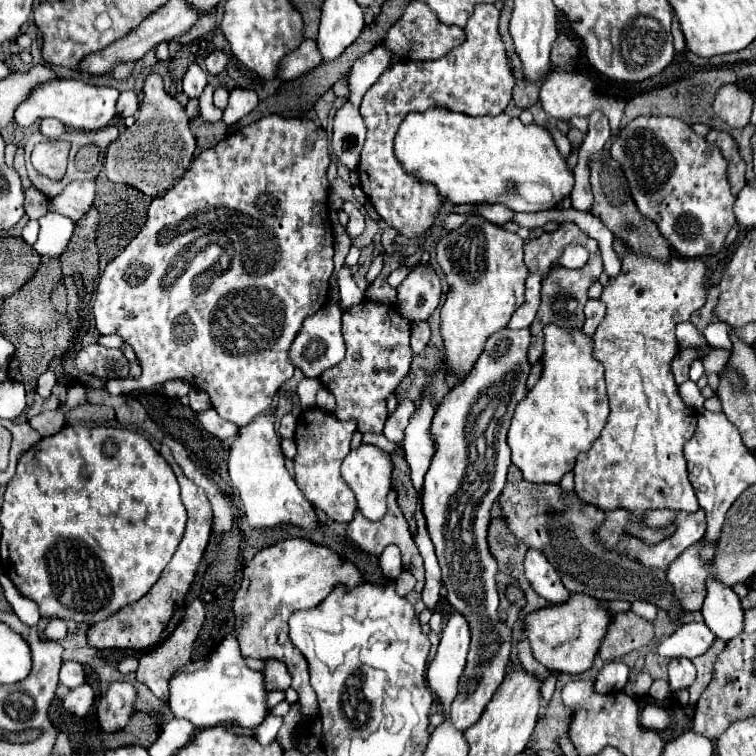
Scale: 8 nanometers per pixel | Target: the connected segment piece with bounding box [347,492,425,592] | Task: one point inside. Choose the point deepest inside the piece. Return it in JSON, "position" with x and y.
{"position":[373,537]}

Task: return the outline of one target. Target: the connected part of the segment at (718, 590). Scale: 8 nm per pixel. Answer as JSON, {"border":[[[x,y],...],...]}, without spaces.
{"border":[[[713,576],[707,580],[707,596],[701,614],[705,624],[721,640],[731,640],[743,630],[743,610],[739,596],[725,584],[719,584],[719,580]]]}

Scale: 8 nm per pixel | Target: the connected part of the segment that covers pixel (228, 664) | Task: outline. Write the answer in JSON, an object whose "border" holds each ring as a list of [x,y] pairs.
{"border":[[[235,630],[205,660],[197,660],[181,668],[171,678],[169,710],[175,718],[185,718],[199,730],[215,726],[257,728],[271,712],[267,706],[267,688],[261,672],[251,670],[239,652]]]}

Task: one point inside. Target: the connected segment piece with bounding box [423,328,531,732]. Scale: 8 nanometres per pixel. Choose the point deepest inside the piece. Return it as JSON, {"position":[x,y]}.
{"position":[468,472]}

